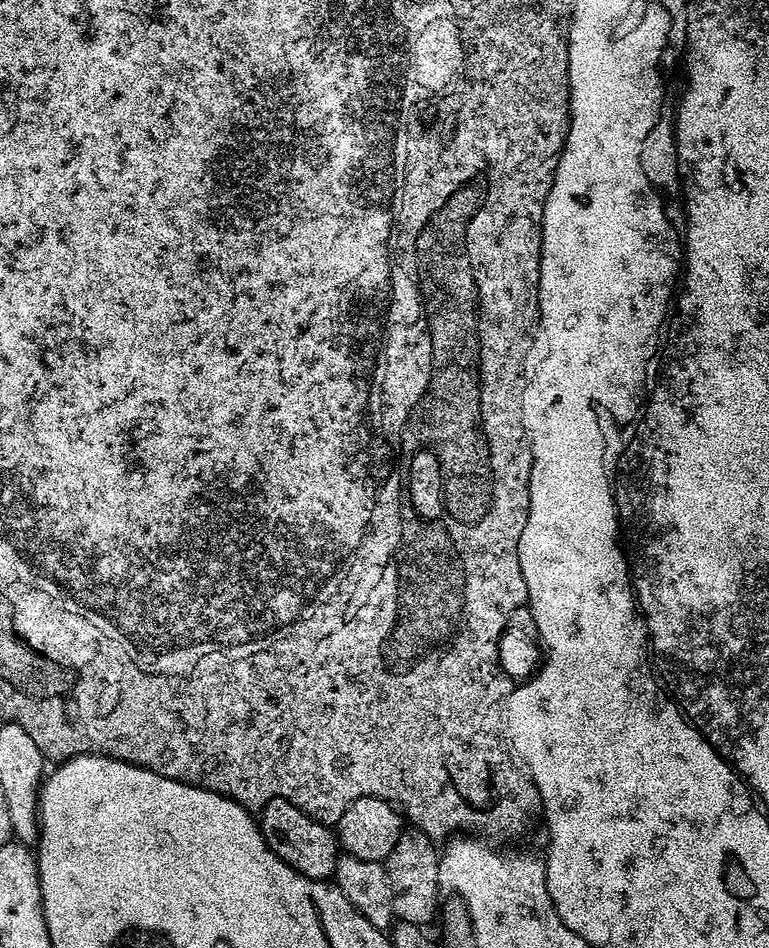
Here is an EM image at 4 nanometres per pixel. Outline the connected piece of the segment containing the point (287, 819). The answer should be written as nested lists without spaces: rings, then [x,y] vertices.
[[[274,798],[258,812],[260,833],[266,838],[270,850],[278,854],[298,874],[311,880],[328,880],[335,873],[336,862],[342,855],[338,837],[329,825],[308,816],[298,806],[282,798]]]

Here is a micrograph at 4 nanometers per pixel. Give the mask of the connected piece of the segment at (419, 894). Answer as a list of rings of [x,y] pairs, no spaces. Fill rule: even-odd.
[[[409,827],[398,838],[398,846],[394,846],[394,850],[390,850],[388,859],[383,861],[384,869],[394,893],[392,901],[394,902],[394,916],[397,921],[428,926],[428,923],[435,916],[437,919],[442,908],[442,899],[440,900],[442,885],[440,882],[440,852],[438,851],[438,844],[437,848],[436,844],[437,841],[433,837],[427,836],[427,834],[418,831],[416,828]]]

